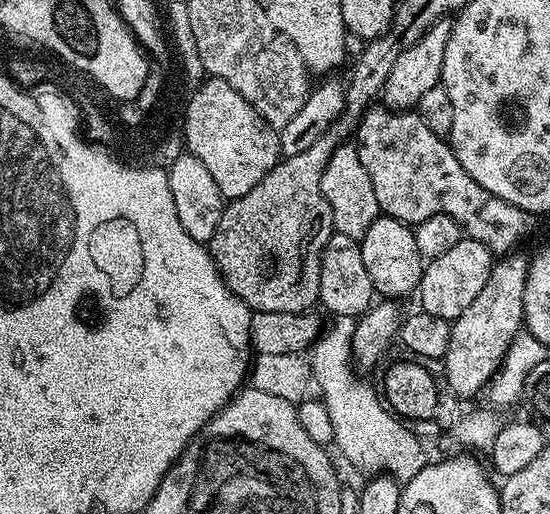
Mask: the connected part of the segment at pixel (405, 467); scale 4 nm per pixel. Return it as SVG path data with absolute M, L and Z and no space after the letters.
M334 316L331 321L310 348L308 359L313 383L317 391L318 388L322 391L320 399L332 422L333 443L338 444L343 458L352 467L365 474L385 474L399 482L411 480L428 462L425 446L410 429L413 427L395 416L375 389L374 393L364 381L358 380L359 373L352 354L352 336L356 334L357 319Z

